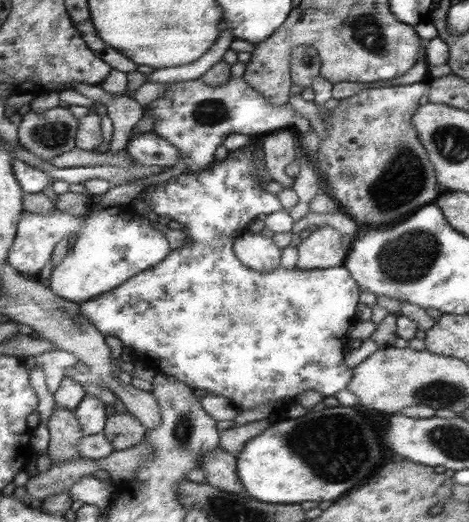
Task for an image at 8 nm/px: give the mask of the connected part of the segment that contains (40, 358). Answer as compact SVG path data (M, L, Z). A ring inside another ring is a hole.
M54 350L36 356L36 366L41 367L46 374L47 389L54 395L65 378L64 369L81 365L82 362L69 351Z

